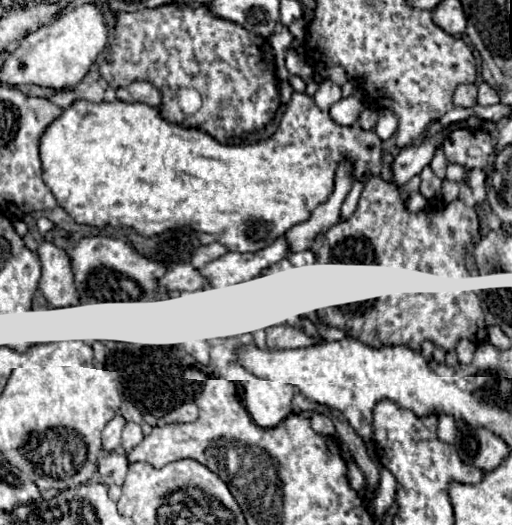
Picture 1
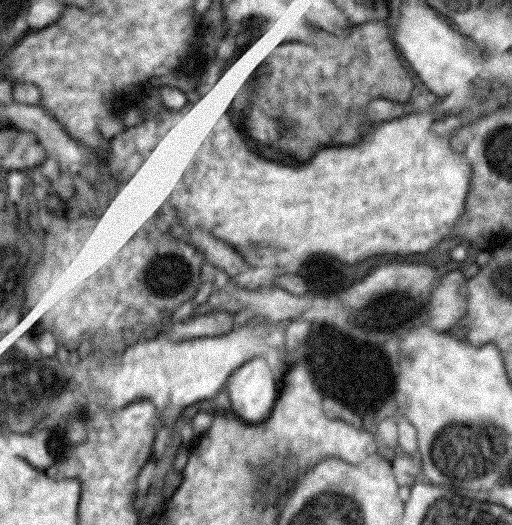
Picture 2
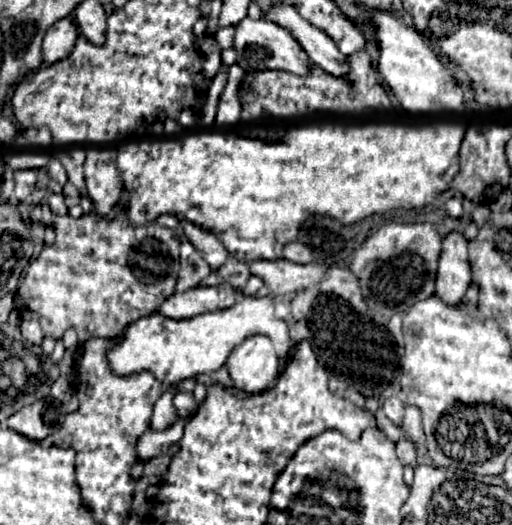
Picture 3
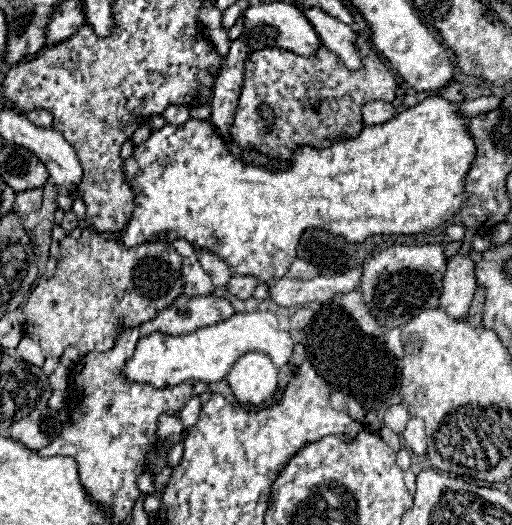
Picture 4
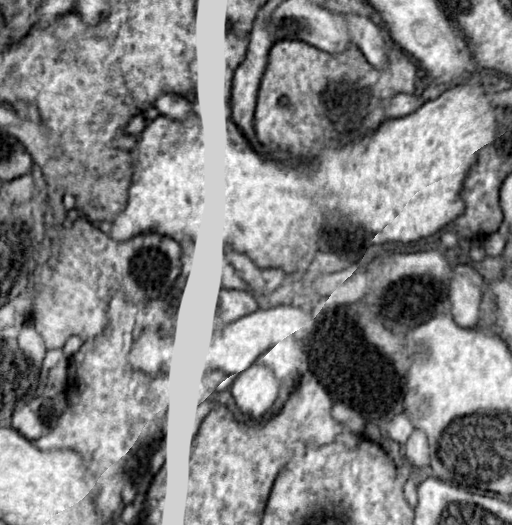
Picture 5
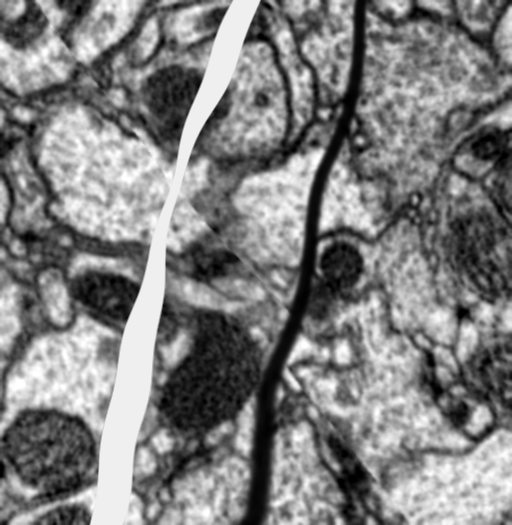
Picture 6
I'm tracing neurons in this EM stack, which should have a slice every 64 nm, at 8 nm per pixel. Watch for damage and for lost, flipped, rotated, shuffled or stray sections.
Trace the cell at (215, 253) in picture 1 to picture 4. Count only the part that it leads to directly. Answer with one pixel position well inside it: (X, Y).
(301, 270)

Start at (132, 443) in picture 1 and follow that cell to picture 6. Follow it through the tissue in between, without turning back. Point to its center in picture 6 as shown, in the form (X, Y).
(161, 443)

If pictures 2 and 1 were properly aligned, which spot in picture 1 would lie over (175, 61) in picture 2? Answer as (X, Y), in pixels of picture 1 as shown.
(326, 57)

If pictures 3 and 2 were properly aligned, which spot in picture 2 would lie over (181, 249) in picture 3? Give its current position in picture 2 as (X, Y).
(202, 265)

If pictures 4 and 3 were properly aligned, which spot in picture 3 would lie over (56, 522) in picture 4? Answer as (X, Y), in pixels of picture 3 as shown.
(56, 516)

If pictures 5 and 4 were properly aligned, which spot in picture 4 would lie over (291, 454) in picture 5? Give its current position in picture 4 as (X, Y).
(293, 445)

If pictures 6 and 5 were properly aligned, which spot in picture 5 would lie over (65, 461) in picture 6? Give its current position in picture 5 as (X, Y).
(468, 457)

